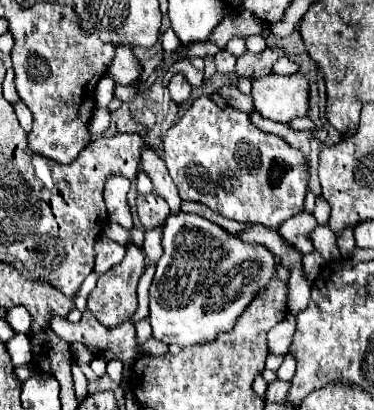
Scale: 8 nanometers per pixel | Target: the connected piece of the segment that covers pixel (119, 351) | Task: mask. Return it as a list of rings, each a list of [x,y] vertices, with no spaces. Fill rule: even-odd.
[[[85,309],[79,323],[69,323],[65,317],[53,315],[49,319],[49,327],[69,343],[85,343],[97,357],[103,357],[105,361],[121,359],[123,363],[133,363],[137,357],[137,331],[131,321],[109,329],[101,325],[93,313],[89,313],[89,309]]]

